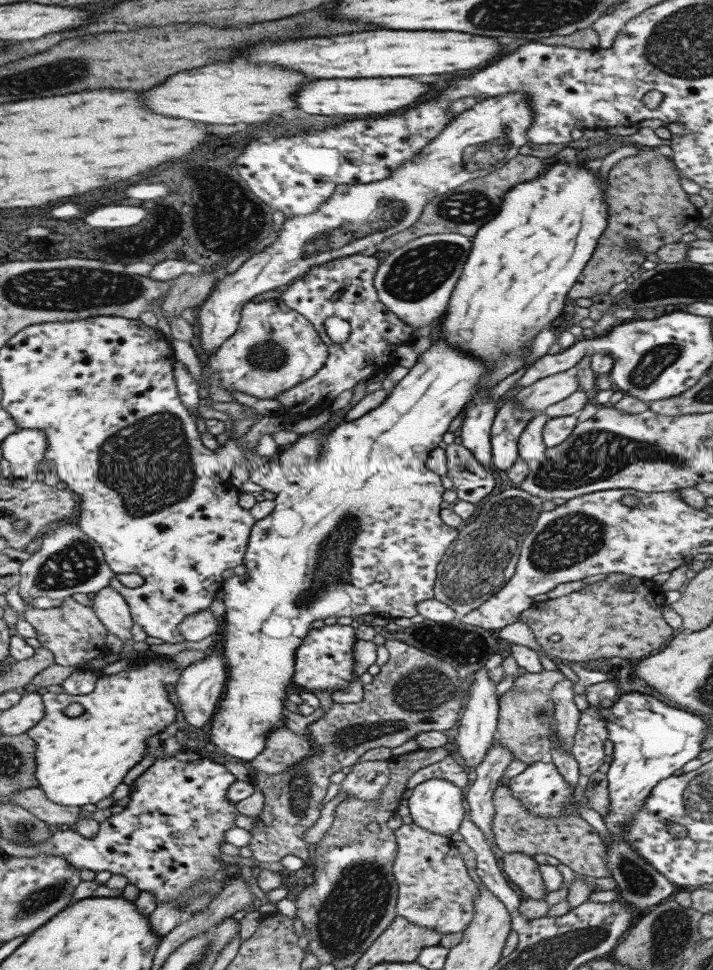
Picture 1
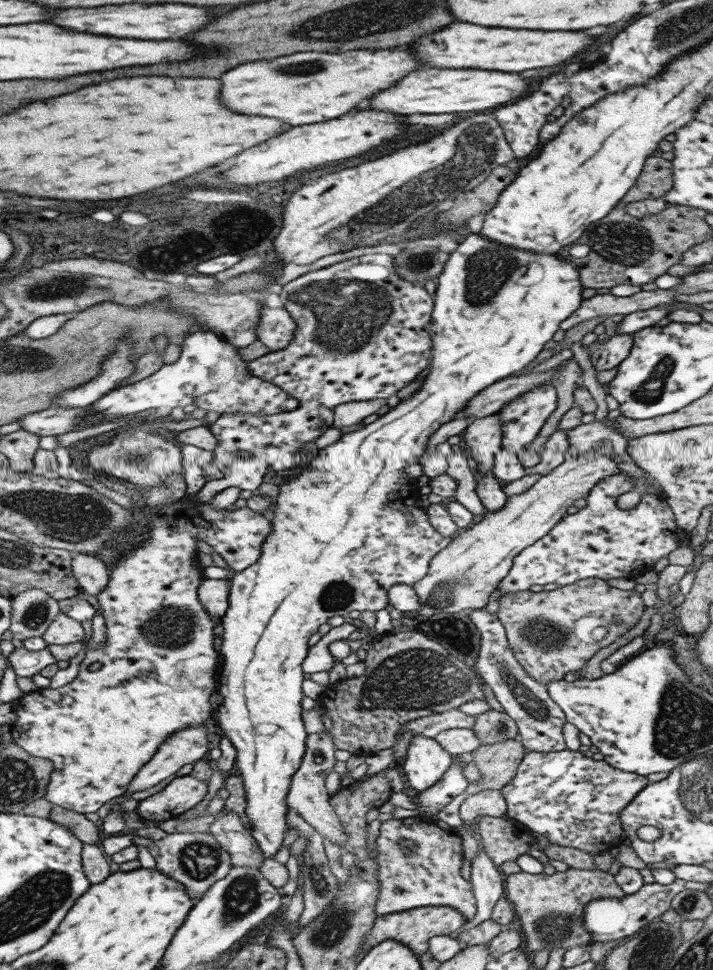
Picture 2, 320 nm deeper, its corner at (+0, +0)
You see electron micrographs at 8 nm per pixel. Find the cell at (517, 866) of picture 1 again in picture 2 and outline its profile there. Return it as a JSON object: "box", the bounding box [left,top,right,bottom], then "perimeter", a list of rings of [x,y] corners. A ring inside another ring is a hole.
{"box":[505,868,624,954],"perimeter":[[[568,868],[565,871],[555,871],[553,874],[527,874],[516,872],[505,877],[505,898],[512,904],[515,918],[519,920],[519,931],[525,938],[522,944],[525,952],[534,954],[539,950],[553,950],[553,948],[566,948],[587,945],[592,934],[588,933],[582,923],[582,914],[585,905],[592,900],[605,898],[619,898],[624,892],[617,886],[614,876],[607,871],[598,869],[574,869]]]}

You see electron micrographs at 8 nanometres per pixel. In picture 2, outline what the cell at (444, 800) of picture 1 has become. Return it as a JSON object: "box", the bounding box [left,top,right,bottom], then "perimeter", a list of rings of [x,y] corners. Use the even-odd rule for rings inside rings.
{"box":[397,735,452,791],"perimeter":[[[413,735],[406,746],[405,756],[397,766],[407,791],[425,791],[437,783],[452,758],[435,739]]]}

